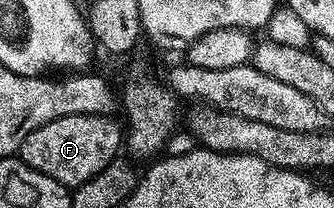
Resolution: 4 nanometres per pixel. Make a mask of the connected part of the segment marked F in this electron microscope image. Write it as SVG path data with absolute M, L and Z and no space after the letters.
M95 114L64 116L60 120L52 120L28 132L20 151L21 160L28 164L28 168L36 168L36 172L44 172L44 176L52 176L52 180L65 186L73 188L84 184L119 157L118 145L123 145L124 136L108 121L107 117Z

